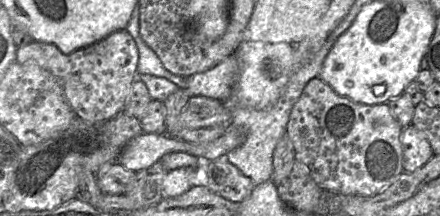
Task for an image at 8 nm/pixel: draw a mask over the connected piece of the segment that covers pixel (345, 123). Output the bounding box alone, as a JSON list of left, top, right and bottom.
[286,77,403,196]

